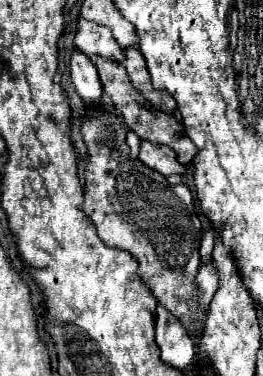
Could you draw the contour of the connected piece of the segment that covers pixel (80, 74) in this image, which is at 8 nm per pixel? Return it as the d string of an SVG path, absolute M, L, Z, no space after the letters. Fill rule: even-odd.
M75 50L71 54L69 64L71 64L69 76L71 76L71 82L77 90L77 94L83 98L85 104L97 104L103 98L103 92L101 92L101 82L99 82L93 60L89 56L85 56L83 52Z

